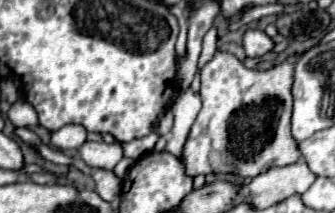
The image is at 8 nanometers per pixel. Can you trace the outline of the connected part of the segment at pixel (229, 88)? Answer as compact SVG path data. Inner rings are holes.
M216 51L202 67L202 109L194 121L182 149L182 165L188 177L230 173L254 179L270 167L290 165L302 159L302 151L290 133L294 65L300 55L290 55L282 63L258 71L246 69L232 53Z

